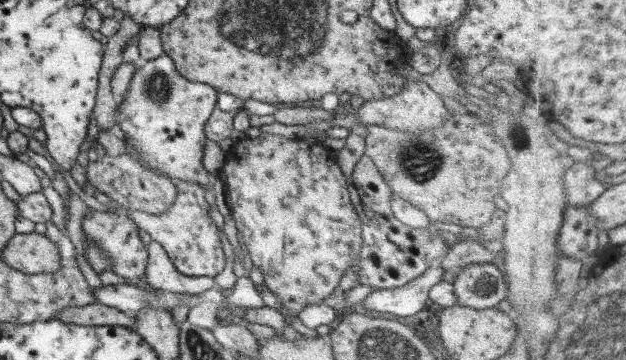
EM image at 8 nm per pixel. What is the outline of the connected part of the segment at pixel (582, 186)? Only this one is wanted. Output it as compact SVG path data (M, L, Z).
M572 161L564 177L567 207L585 205L588 207L606 189L596 175L595 168L588 163Z

